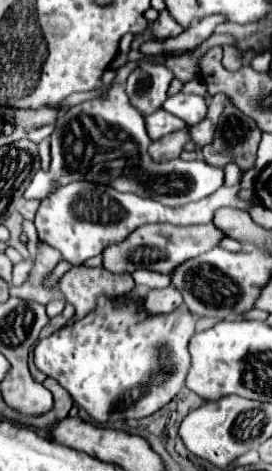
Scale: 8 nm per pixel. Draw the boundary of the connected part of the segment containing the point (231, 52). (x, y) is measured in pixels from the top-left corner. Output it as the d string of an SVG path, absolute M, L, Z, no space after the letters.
M225 45L225 50L222 63L226 69L229 71L236 71L242 67L242 61L240 59L240 54L234 46Z

